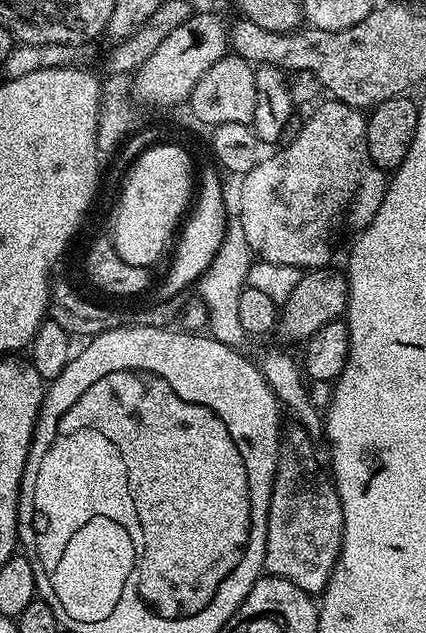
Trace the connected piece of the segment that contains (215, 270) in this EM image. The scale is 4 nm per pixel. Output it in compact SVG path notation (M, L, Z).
M232 220L227 223L225 234L222 236L218 250L214 258L198 279L200 293L198 298L204 302L208 309L208 323L211 333L220 342L229 344L235 343L235 338L245 337L242 324L238 320L238 296L244 291L247 270L252 266L254 255L250 248L250 240L246 240L246 228L242 228L239 220Z

